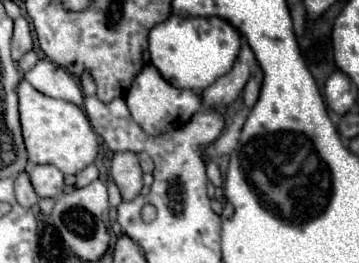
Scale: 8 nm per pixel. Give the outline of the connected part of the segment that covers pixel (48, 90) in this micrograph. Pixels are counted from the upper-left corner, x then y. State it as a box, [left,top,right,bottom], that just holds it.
[24,59,82,105]

